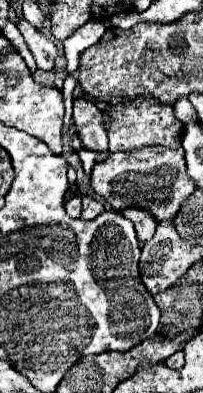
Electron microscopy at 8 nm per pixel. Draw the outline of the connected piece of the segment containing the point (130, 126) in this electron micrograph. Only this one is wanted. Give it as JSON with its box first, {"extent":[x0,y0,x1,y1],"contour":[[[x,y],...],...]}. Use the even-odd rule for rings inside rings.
{"extent":[107,99,183,151],"contour":[[[139,99],[139,103],[127,103],[127,107],[107,107],[107,115],[113,117],[109,131],[109,151],[133,151],[143,145],[165,145],[179,147],[179,137],[183,133],[181,121],[173,115],[173,107],[163,107],[153,99]]]}

